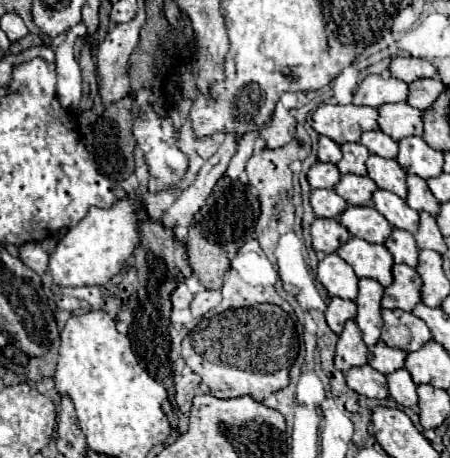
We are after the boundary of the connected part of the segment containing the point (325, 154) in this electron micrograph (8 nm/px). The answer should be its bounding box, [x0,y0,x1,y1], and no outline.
[317,137,341,163]

